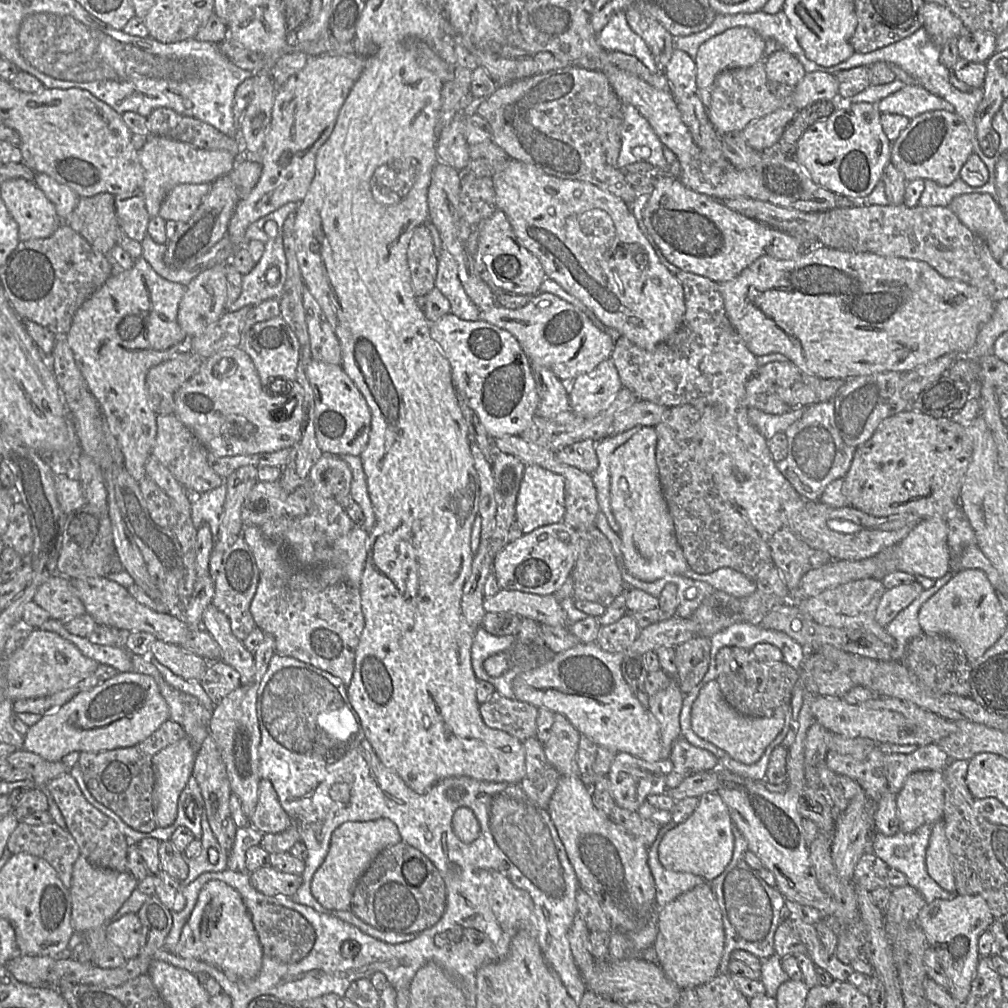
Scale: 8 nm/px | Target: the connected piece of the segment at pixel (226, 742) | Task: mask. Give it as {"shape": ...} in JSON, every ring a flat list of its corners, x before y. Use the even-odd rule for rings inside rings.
{"shape":[[265,634,263,642,254,652,255,673,253,681,248,685,240,685,224,697,213,708,209,721,209,734,213,737,225,764,232,793,239,798,242,811,247,817,252,816,255,811,261,781,258,753,261,733,257,718,257,691,261,679,269,667,270,660,275,654,275,638,272,634]]}

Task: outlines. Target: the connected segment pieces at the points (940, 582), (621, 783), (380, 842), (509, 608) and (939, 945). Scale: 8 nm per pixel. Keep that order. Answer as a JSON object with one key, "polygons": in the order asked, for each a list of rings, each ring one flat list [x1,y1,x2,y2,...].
{"polygons":[[[950,570,943,577,935,580,935,584,931,588,924,590,886,626,887,633,895,641,895,646,891,653,891,660,902,661,910,640,923,633,918,621,920,607,940,588,947,584,953,574,954,572]],[[619,752,607,775,610,792,617,806,637,811,650,795,667,793,667,765,647,762,626,752]],[[387,818,342,824,332,833,329,852,312,879,313,897,329,910,350,910,356,885,372,861,382,850,400,842,397,826]],[[501,589,497,594,484,598,483,607,486,612,515,613,521,618,531,618,540,624,567,628,571,625,565,610,561,607,553,594,538,595,517,590]],[[957,895,951,900,936,899,927,903,919,912,917,924,925,933,930,947,937,954,948,981,949,992,959,1005,969,995,980,960,978,941,989,930,995,918,988,903,981,895]]]}

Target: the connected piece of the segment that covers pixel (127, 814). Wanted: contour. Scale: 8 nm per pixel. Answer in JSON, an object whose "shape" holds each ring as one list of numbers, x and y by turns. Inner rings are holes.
{"shape":[[167,720,149,737,134,746,102,752,80,752,78,766,89,792,132,829,143,833,152,832,157,828,153,810,153,756,185,736,180,724]]}

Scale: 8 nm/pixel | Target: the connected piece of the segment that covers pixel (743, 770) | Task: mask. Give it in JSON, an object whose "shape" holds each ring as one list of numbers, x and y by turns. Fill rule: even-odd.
{"shape":[[792,708,789,709,785,716,785,724,780,734,767,747,761,759,754,764,744,764,732,759,727,753,724,758,720,760,720,767,727,769,741,777,748,778,754,781,766,782,766,771,770,760,770,755,773,750,782,745,788,731,791,727]]}

